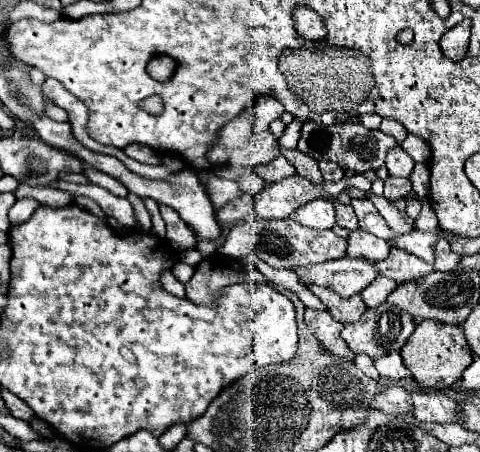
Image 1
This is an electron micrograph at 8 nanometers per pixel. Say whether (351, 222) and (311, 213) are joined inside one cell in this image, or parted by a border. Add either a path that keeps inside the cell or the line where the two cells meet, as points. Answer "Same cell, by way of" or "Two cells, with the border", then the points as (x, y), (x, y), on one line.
Two cells, with the border (321, 197), (321, 199), (329, 200), (329, 203), (332, 203), (335, 207), (335, 217), (337, 225)

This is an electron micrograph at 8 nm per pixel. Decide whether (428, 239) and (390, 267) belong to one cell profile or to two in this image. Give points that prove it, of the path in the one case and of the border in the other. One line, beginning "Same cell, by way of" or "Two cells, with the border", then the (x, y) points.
Two cells, with the border (393, 247), (401, 248), (421, 258), (424, 262), (434, 265)

